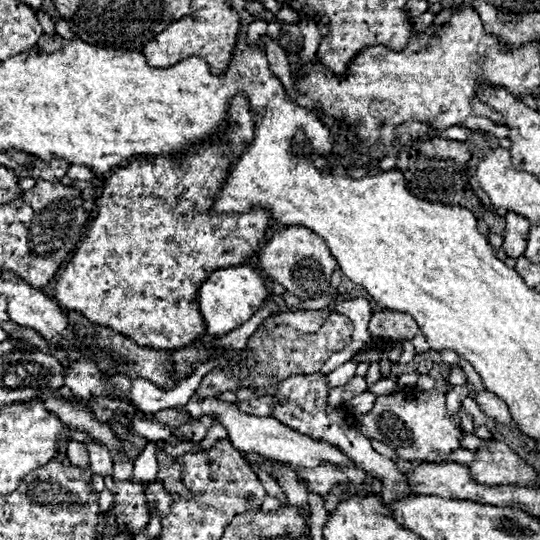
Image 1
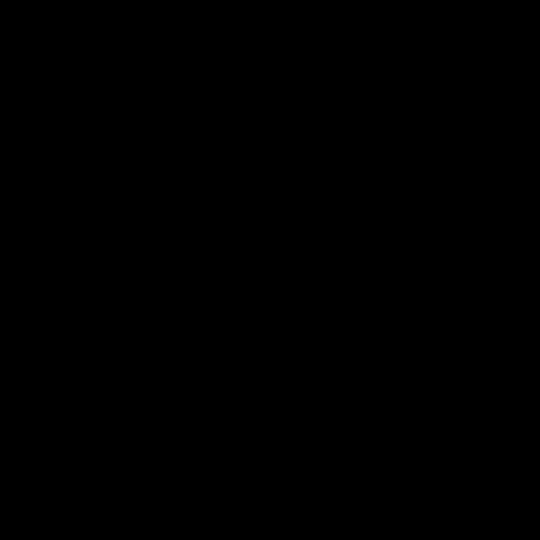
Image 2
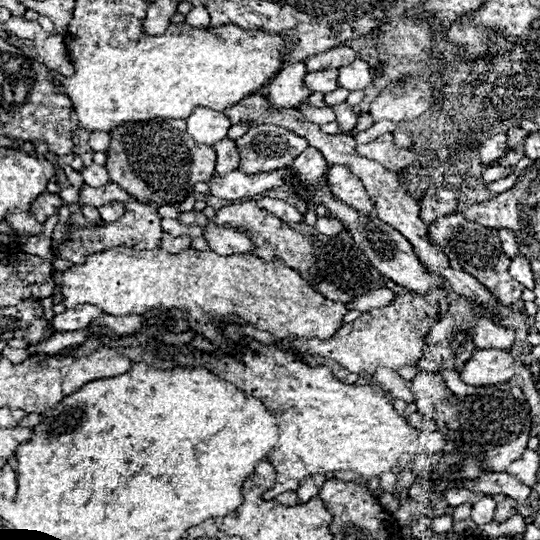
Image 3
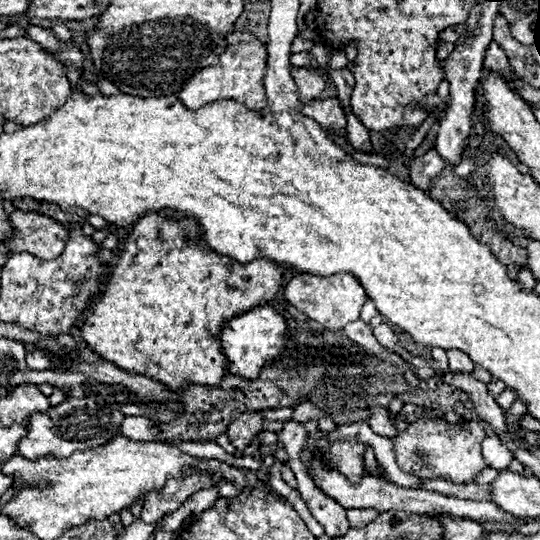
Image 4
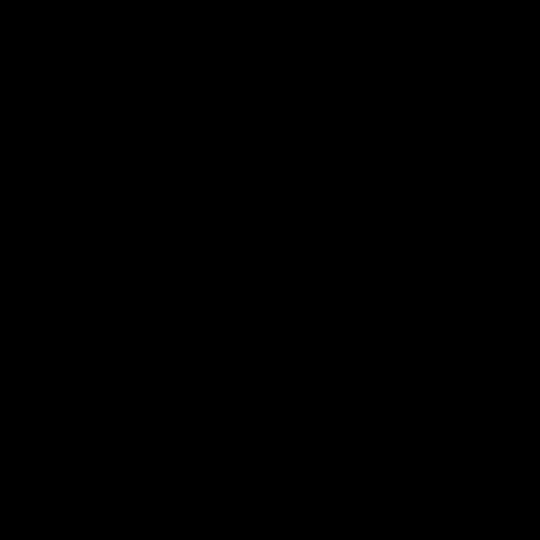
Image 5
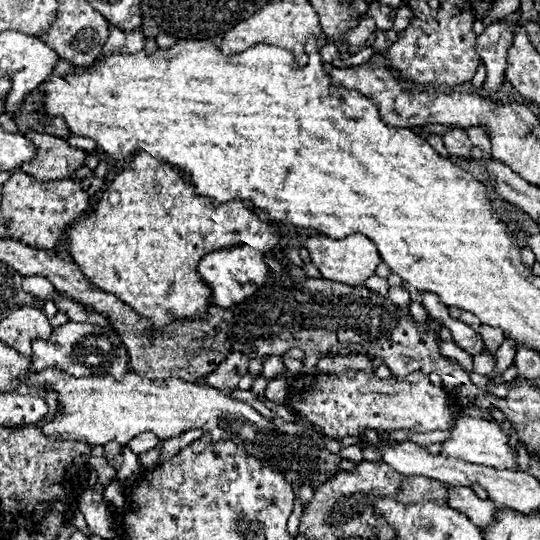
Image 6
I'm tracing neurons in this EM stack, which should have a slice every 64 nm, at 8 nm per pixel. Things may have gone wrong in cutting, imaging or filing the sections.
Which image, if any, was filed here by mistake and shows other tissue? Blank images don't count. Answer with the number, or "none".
3

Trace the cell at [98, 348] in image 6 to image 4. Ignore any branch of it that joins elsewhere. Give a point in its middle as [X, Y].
[80, 424]

